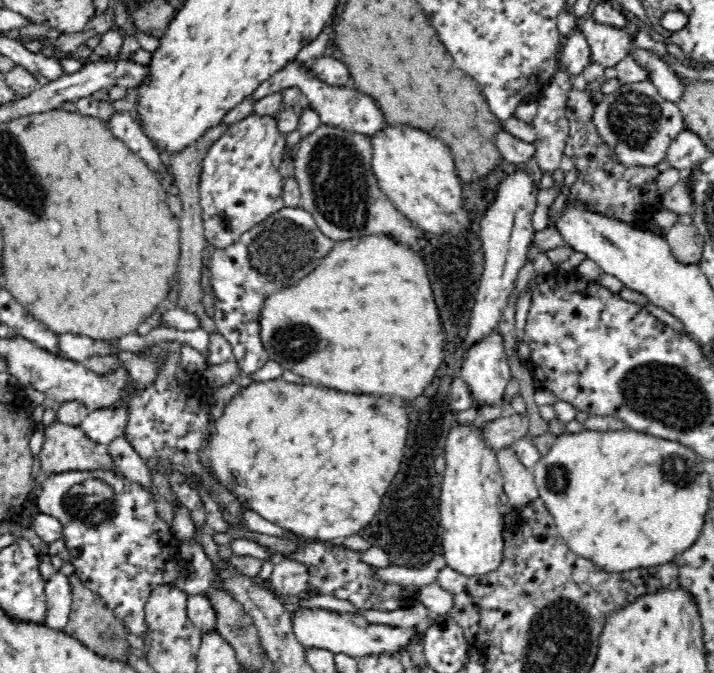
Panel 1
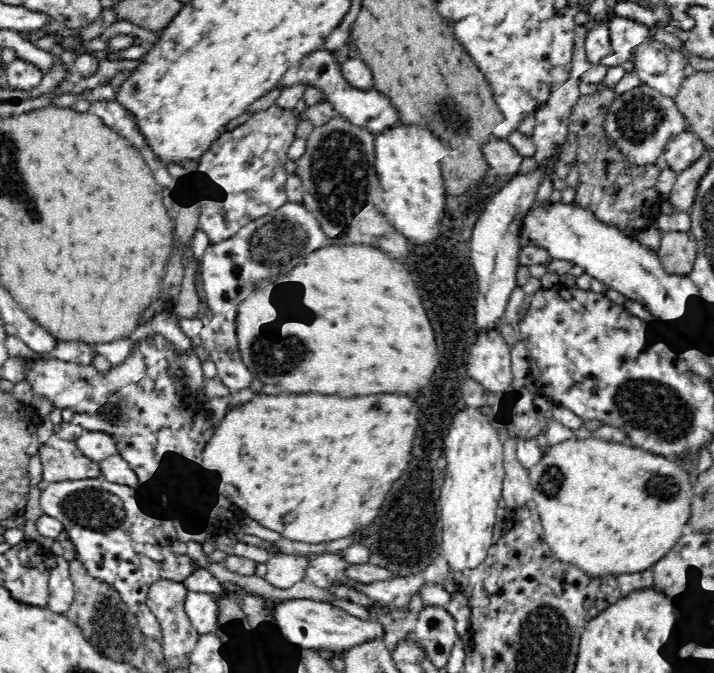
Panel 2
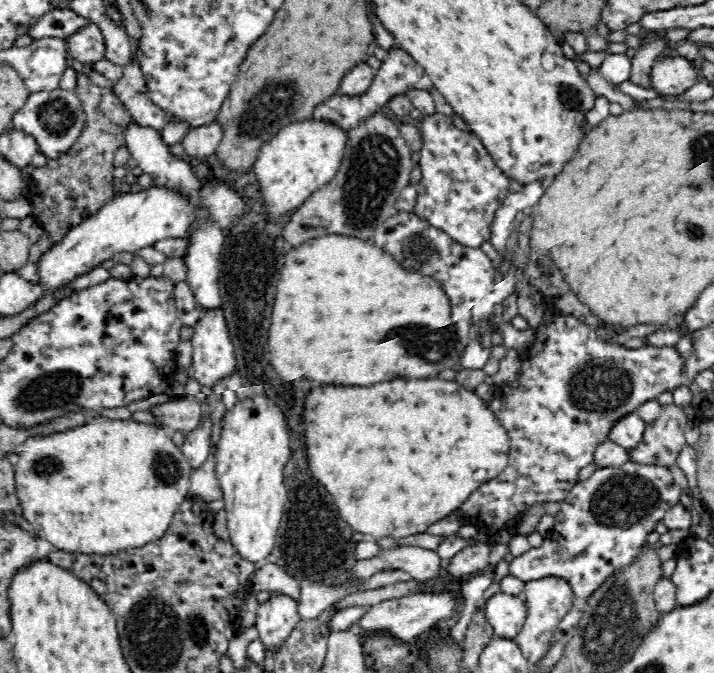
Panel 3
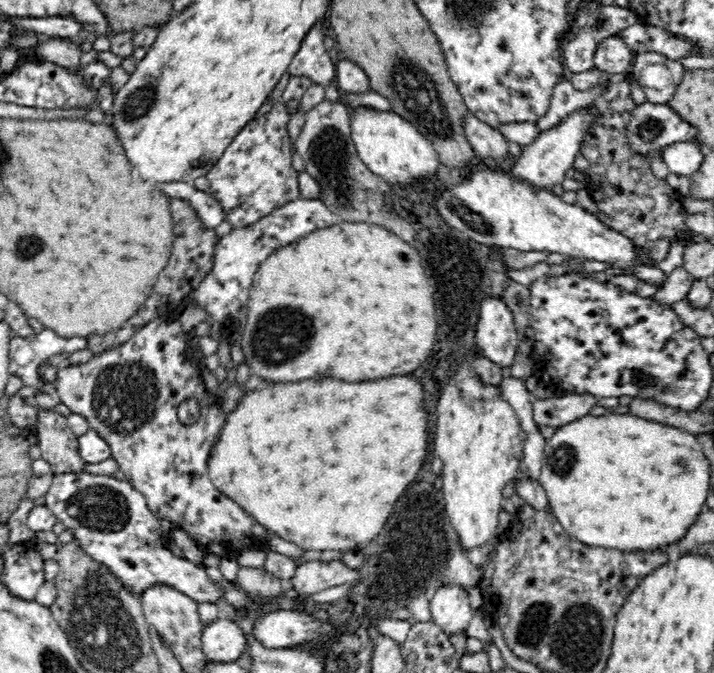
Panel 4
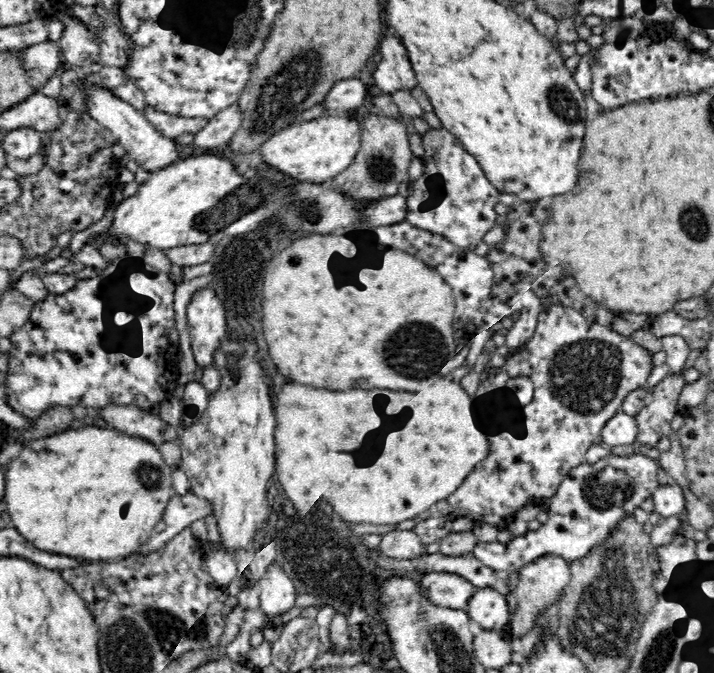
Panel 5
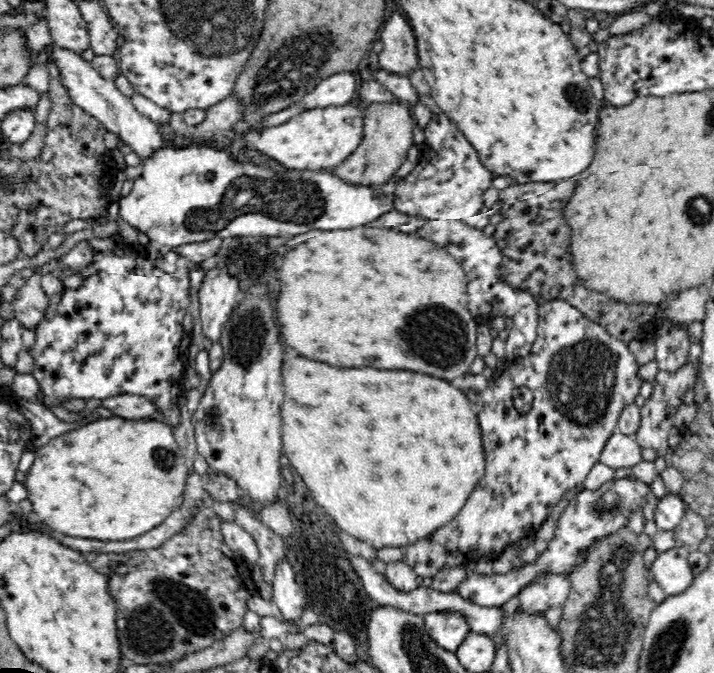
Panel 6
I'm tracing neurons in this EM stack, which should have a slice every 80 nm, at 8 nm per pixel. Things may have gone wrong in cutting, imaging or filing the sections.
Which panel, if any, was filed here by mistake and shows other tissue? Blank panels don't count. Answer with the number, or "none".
none

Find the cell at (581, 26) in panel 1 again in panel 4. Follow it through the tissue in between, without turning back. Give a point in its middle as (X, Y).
(613, 56)

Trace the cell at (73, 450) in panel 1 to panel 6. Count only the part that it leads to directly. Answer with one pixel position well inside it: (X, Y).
(657, 418)

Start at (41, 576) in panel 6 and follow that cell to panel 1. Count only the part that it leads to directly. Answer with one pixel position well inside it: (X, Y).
(651, 661)

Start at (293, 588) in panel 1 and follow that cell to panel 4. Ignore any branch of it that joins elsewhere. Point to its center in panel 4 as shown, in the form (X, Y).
(313, 577)

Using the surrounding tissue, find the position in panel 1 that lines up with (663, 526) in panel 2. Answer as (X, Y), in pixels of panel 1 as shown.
(684, 510)

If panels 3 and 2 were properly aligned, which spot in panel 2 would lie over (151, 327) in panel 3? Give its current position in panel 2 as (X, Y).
(548, 333)

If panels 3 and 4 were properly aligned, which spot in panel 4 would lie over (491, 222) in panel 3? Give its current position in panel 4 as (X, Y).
(217, 209)

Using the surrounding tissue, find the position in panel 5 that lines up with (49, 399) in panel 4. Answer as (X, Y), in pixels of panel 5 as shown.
(668, 376)

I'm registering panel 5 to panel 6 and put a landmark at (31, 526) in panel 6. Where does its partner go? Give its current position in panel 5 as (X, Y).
(11, 539)

